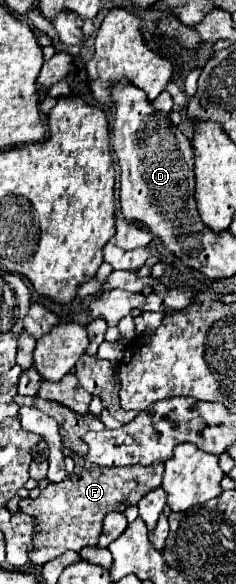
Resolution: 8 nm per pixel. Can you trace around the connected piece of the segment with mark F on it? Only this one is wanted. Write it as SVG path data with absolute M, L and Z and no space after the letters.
M154 461L148 467L140 467L140 465L138 467L136 465L134 467L92 467L90 471L88 469L76 471L60 483L50 483L46 489L42 489L38 499L30 499L30 497L22 499L20 511L30 515L36 521L36 529L38 529L36 537L32 541L32 553L28 553L30 561L34 565L44 565L68 549L78 553L84 547L96 547L100 533L102 533L102 523L104 523L106 513L112 513L112 511L122 513L132 503L138 505L138 501L140 501L140 497L144 497L144 493L150 493L152 489L160 487L160 481L162 481L162 461Z

